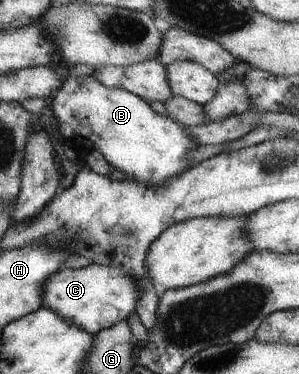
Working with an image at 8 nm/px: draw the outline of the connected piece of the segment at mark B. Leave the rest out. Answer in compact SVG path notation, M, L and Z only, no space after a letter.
M71 76L61 84L57 92L47 99L48 114L57 120L59 132L63 136L64 144L74 147L97 150L101 153L112 169L121 171L131 182L145 182L149 186L167 184L169 178L177 178L191 168L189 152L195 150L199 144L189 138L187 127L169 116L155 112L149 103L121 88L107 88L95 76Z

